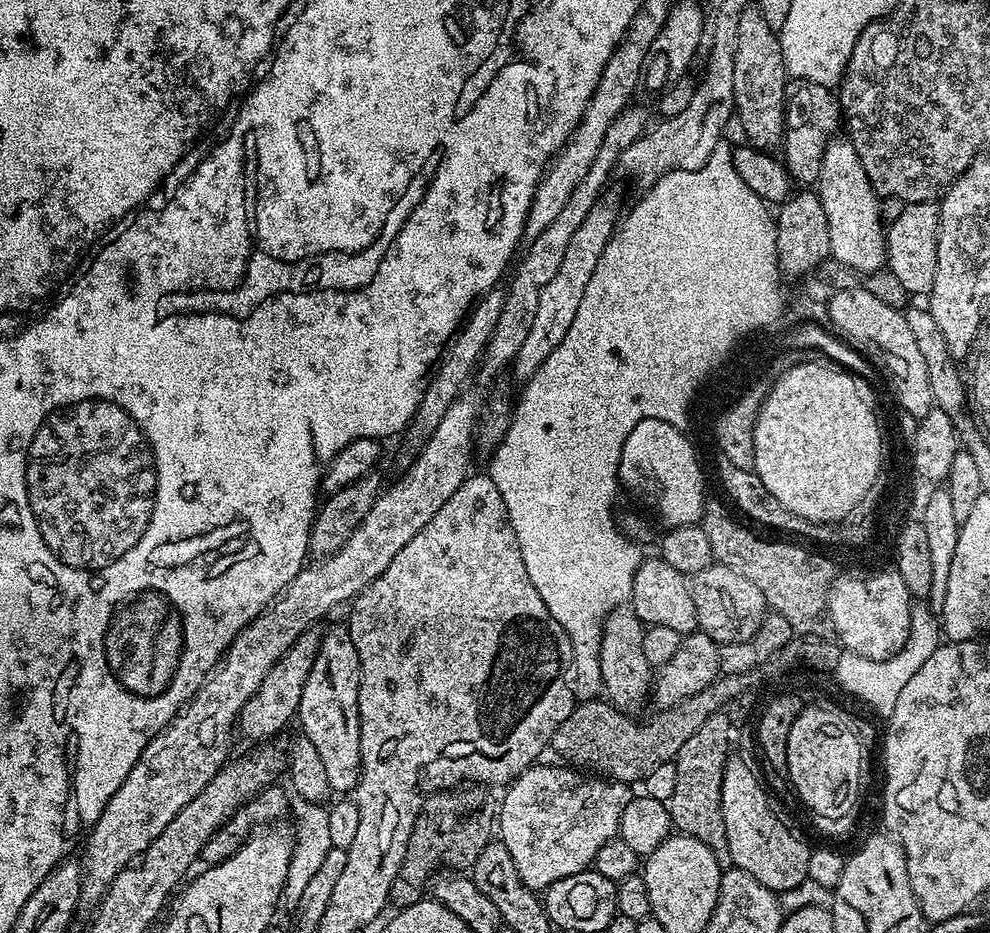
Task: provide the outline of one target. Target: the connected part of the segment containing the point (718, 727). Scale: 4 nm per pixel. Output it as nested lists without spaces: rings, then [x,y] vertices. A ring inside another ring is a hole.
[[[721,710],[713,716],[682,745],[676,752],[678,782],[674,794],[666,801],[668,814],[672,818],[675,831],[685,836],[698,838],[714,854],[722,866],[732,864],[730,846],[726,842],[726,822],[722,822],[722,774],[730,755],[728,731],[732,724],[728,721],[727,711]]]

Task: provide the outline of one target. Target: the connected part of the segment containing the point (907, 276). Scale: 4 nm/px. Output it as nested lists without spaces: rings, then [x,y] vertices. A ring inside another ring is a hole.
[[[935,203],[904,204],[901,212],[887,225],[888,271],[906,286],[913,297],[923,297],[932,291],[934,270],[938,266],[938,230],[940,229],[940,209]]]

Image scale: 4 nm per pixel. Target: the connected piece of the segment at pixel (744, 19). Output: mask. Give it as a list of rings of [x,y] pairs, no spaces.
[[[748,6],[741,14],[738,21],[737,49],[734,52],[734,84],[733,102],[735,104],[734,116],[740,119],[740,128],[749,145],[761,150],[772,150],[779,145],[784,138],[784,109],[786,107],[786,91],[784,92],[784,59],[782,58],[782,46],[777,29],[771,28],[766,18],[762,18],[759,8]]]

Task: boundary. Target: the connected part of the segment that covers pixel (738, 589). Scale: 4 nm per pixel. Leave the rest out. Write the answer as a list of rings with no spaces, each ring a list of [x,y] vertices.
[[[713,562],[709,568],[691,577],[690,587],[699,631],[705,632],[717,645],[746,642],[754,638],[758,626],[762,626],[766,615],[762,590],[758,590],[750,578],[742,578],[742,574],[733,568]]]

